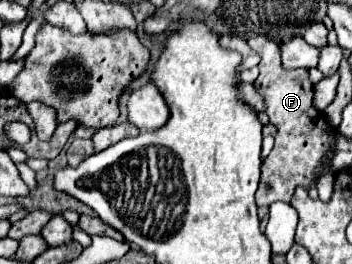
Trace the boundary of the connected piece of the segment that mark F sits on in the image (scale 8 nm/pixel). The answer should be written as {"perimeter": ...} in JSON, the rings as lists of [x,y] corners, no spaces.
{"perimeter":[[[256,36],[248,40],[250,48],[262,56],[258,68],[260,76],[256,78],[254,86],[264,96],[266,102],[266,114],[270,118],[270,124],[278,128],[274,136],[274,148],[270,156],[262,164],[262,176],[260,186],[256,192],[256,204],[258,206],[270,206],[276,200],[288,202],[294,194],[296,186],[308,188],[312,182],[312,170],[318,162],[322,162],[322,156],[332,158],[334,152],[334,128],[324,120],[324,116],[312,106],[312,82],[308,80],[308,70],[286,70],[282,68],[278,44]]]}

